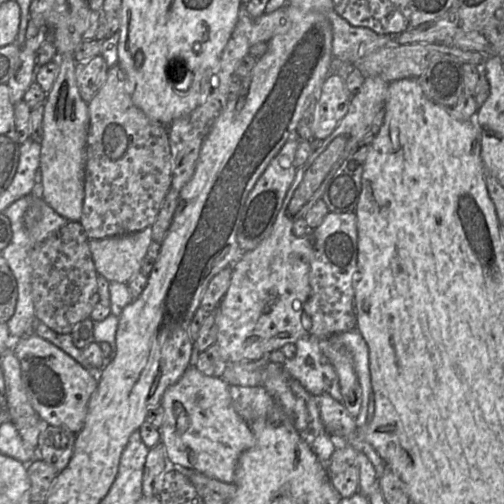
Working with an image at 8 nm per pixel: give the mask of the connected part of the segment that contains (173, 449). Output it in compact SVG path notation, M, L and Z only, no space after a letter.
M189 366L180 379L165 390L160 405L164 409L164 420L159 428L160 442L165 446L169 468L180 466L224 483L233 483L241 453L252 448L256 440L250 426L233 407L229 385L219 377L206 376L195 366Z

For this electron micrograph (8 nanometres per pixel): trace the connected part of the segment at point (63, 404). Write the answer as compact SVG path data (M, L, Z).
M35 334L18 339L13 352L20 363L29 402L39 417L49 426L64 427L78 434L84 426L97 379L66 352Z

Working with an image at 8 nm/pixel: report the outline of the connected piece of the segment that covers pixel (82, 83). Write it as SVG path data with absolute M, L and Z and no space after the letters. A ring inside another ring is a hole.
M102 54L86 62L78 62L75 70L76 82L82 99L89 103L105 84L108 65Z

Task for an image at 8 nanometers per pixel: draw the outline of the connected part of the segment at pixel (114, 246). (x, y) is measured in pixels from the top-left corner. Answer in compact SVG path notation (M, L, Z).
M152 229L89 240L89 248L98 275L110 282L127 284L138 272L152 242Z

